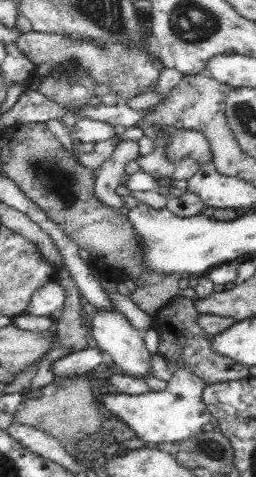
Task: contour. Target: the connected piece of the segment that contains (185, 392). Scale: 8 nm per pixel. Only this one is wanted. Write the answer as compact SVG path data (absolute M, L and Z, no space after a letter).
M176 365L163 392L151 391L132 396L112 391L110 394L100 394L97 400L103 410L118 417L144 443L180 443L198 436L203 426L212 420L212 415L202 401L204 385L204 381L188 365Z

